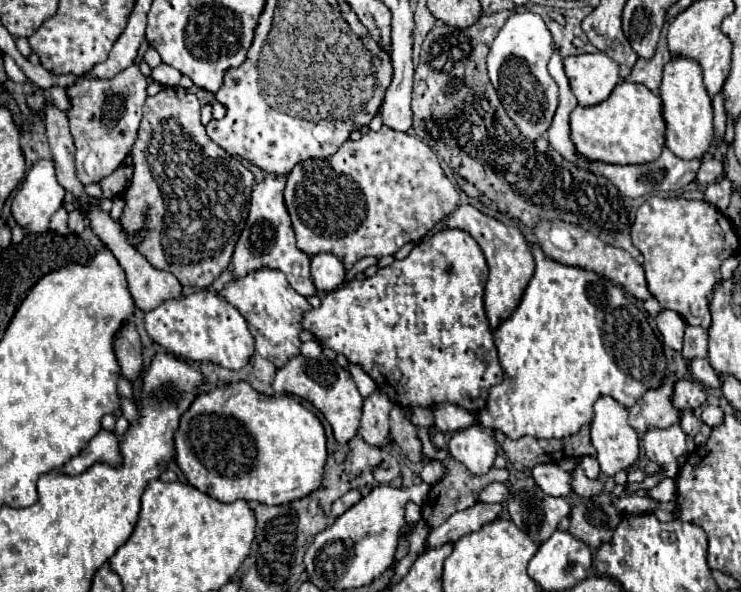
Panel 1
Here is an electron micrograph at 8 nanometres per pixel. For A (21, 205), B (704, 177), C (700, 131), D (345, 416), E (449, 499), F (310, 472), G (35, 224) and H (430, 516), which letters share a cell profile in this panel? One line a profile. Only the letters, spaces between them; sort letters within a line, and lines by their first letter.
A G
B
C
D
E H
F

